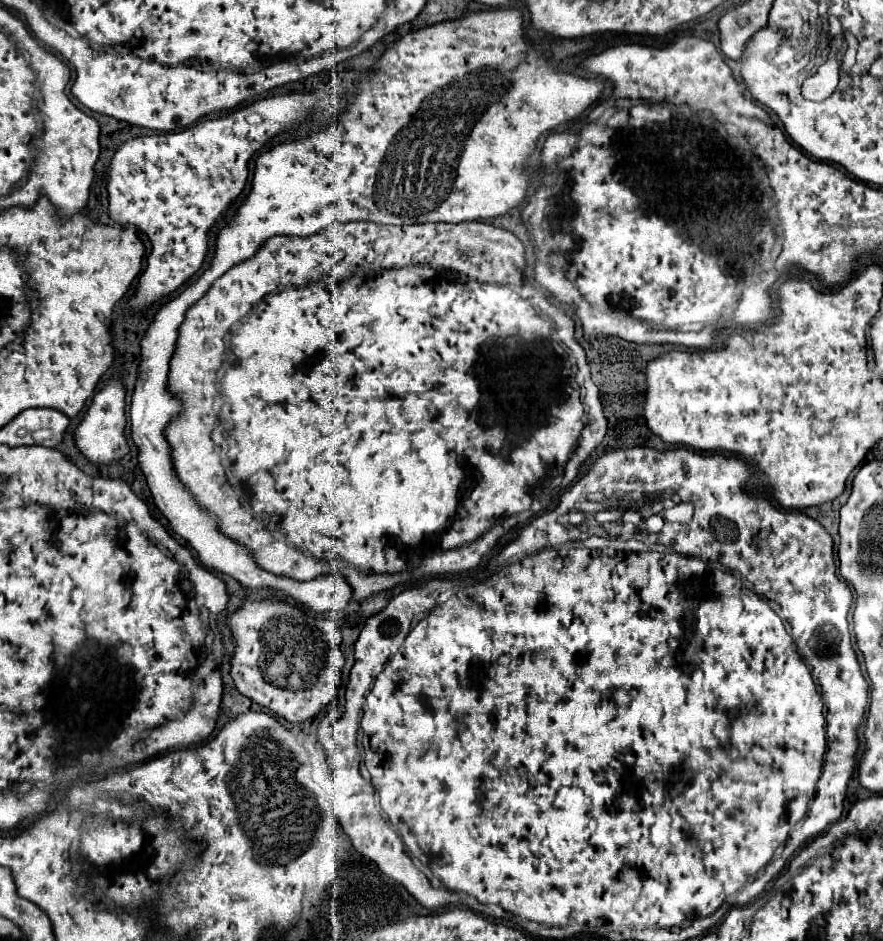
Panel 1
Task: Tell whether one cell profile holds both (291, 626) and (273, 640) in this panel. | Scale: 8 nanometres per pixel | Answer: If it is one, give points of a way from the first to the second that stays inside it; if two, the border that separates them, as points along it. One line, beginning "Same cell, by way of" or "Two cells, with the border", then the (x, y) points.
Same cell, by way of (281, 633)

